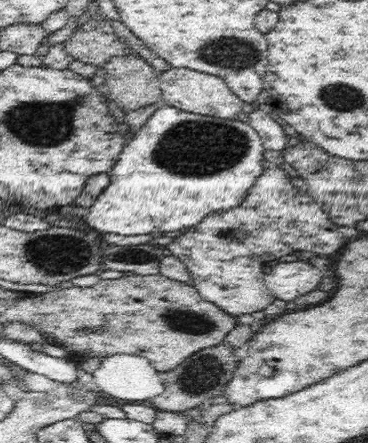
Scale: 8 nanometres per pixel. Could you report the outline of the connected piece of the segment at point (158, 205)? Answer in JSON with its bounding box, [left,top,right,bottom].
[81,104,267,236]

